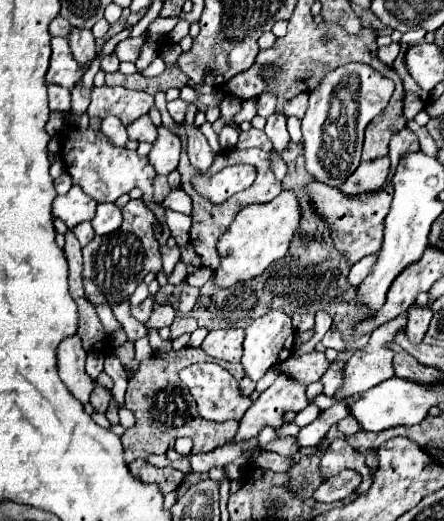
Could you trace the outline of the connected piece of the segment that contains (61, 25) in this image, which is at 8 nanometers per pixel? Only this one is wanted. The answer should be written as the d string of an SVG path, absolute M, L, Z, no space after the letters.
M58 16L56 20L52 20L52 24L50 24L50 34L52 36L66 36L68 32L70 32L70 22L68 20L64 20L62 16Z

